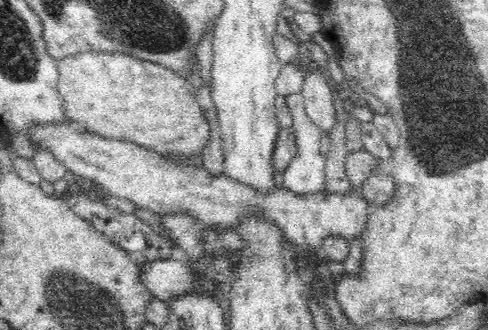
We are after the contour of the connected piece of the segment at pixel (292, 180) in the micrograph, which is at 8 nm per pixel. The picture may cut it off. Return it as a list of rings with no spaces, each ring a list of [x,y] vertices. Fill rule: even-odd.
[[[301,92],[285,96],[285,103],[292,115],[292,129],[296,133],[297,151],[284,170],[282,186],[300,194],[324,191],[326,188],[326,156],[320,154],[320,141],[325,134],[306,114],[306,101]]]

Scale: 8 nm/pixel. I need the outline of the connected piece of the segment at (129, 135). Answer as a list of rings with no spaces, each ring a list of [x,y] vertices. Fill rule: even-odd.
[[[76,54],[58,62],[60,82],[58,90],[64,98],[64,111],[67,118],[79,124],[90,133],[108,139],[133,142],[138,146],[152,149],[158,154],[175,154],[193,157],[202,154],[210,140],[210,124],[196,101],[196,89],[190,81],[180,78],[178,73],[157,63],[144,62],[124,54]]]

